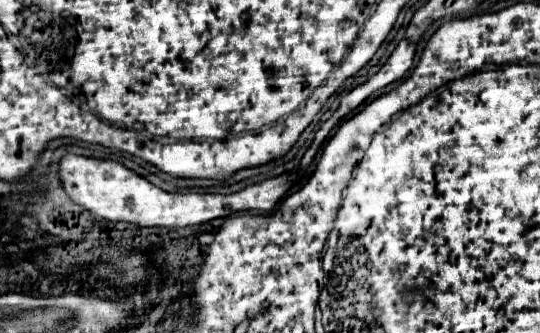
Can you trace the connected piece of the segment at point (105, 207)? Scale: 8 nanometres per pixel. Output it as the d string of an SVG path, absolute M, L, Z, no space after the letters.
M66 154L60 160L58 176L62 182L64 192L70 196L72 202L86 208L94 218L112 220L112 222L130 222L136 226L190 226L200 224L212 218L226 216L228 212L238 210L258 210L268 212L274 204L288 192L292 180L266 180L260 184L246 186L236 194L214 194L214 196L200 196L200 194L180 194L180 192L164 192L134 170L126 168L116 160L98 160L98 158L84 158L76 154Z

